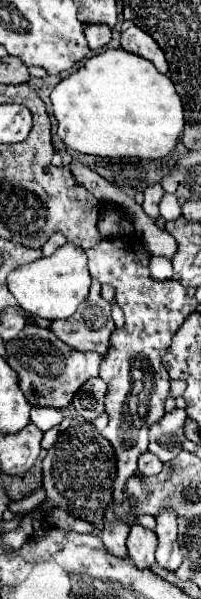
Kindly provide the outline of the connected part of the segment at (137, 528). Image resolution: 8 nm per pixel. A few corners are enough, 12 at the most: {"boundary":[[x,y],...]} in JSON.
{"boundary":[[139,523],[127,537],[129,559],[135,567],[155,563],[155,531]]}

